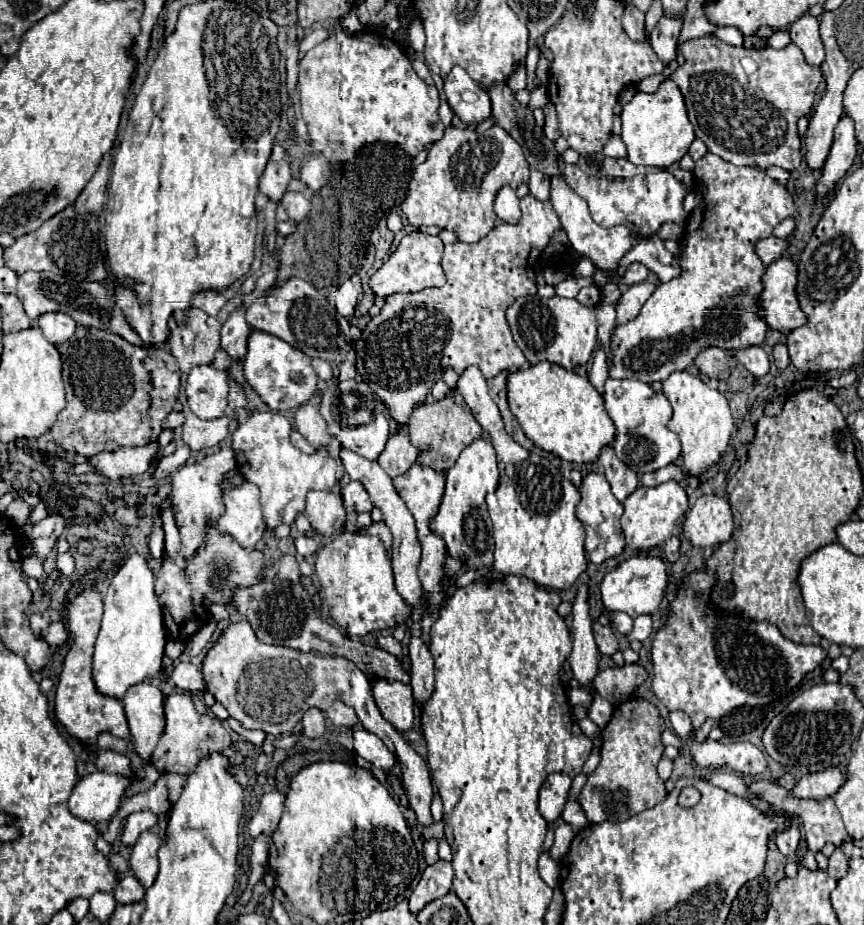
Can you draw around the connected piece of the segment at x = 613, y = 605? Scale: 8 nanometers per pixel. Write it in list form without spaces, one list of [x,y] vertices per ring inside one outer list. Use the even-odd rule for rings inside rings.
[[[632,556],[630,560],[622,562],[616,570],[608,572],[600,584],[604,606],[612,612],[626,612],[632,618],[656,612],[664,598],[666,588],[668,588],[668,572],[666,562],[660,556]]]

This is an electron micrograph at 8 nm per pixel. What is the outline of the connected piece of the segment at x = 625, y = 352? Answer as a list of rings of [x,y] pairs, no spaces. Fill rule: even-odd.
[[[706,152],[694,162],[692,174],[696,180],[694,192],[698,206],[692,210],[682,238],[682,254],[678,256],[682,272],[670,282],[658,284],[634,320],[614,328],[614,366],[610,368],[612,378],[636,378],[646,384],[656,380],[664,382],[672,372],[690,366],[698,352],[710,346],[718,346],[722,350],[744,350],[750,346],[760,346],[766,338],[768,324],[760,318],[758,308],[764,290],[762,276],[766,266],[758,258],[754,246],[758,240],[768,238],[782,220],[794,216],[794,200],[786,186],[768,178],[764,170],[734,166],[712,152]]]

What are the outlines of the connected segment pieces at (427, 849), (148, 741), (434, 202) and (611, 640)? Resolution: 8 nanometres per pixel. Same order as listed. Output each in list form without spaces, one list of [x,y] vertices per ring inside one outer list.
[[[434,838],[424,842],[424,858],[428,864],[434,864],[438,860],[438,842]]]
[[[150,682],[128,688],[122,698],[136,752],[148,760],[164,732],[164,694]]]
[[[494,124],[484,134],[478,134],[472,128],[462,130],[456,126],[448,126],[444,136],[430,148],[426,162],[416,166],[416,176],[412,176],[408,200],[404,200],[404,204],[400,208],[408,216],[408,220],[414,228],[436,224],[444,230],[452,230],[462,242],[478,242],[494,228],[494,222],[496,222],[494,196],[496,196],[496,192],[502,186],[518,188],[524,182],[524,174],[530,174],[524,152],[522,152],[520,144],[504,128]]]
[[[594,624],[594,638],[598,644],[598,650],[606,656],[612,656],[614,652],[618,652],[618,640],[612,632],[610,626],[602,626],[602,624]]]

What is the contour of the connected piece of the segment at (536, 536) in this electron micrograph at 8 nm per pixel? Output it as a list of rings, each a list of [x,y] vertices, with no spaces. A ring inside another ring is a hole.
[[[476,366],[466,368],[464,374],[460,374],[456,390],[464,396],[480,426],[490,434],[500,460],[500,484],[496,492],[489,493],[485,499],[496,542],[492,570],[526,576],[538,586],[552,590],[570,588],[588,568],[584,528],[576,518],[576,504],[580,502],[578,488],[566,480],[550,460],[522,448],[506,434],[498,406],[490,398],[486,380]]]

